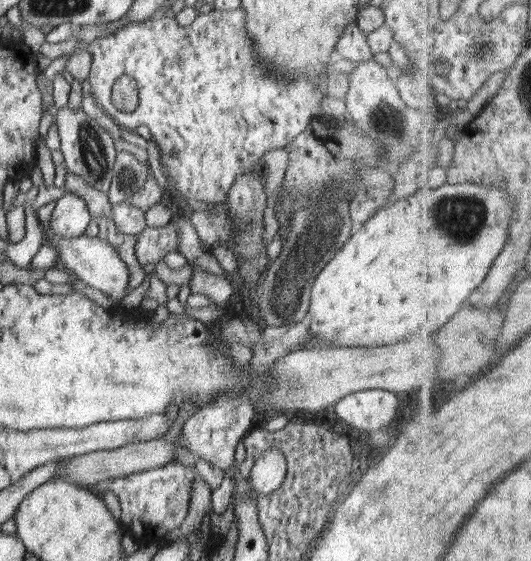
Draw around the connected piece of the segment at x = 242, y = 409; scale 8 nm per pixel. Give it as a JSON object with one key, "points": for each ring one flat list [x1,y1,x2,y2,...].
{"points":[[246,394,241,396,220,395,213,402,200,408,185,422,180,435,182,436,182,448,215,464,215,467,219,467,226,475,235,463,236,445,239,441,243,441,250,431,254,412,255,407,252,406,251,399]]}

